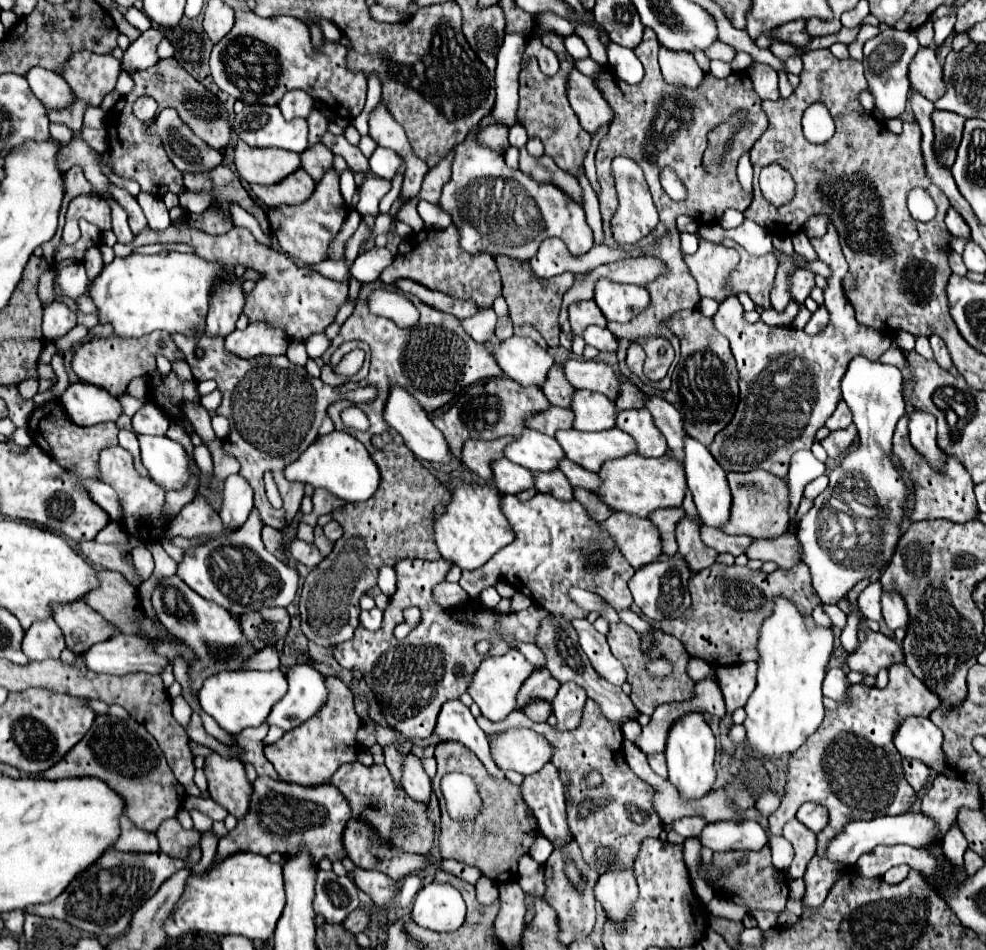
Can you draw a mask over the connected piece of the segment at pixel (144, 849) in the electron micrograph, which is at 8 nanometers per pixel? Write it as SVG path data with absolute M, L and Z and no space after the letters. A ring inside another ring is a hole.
M125 815L119 817L119 825L121 825L121 835L113 843L115 849L129 851L129 853L155 853L155 851L159 851L155 833L147 833L147 831L137 829Z

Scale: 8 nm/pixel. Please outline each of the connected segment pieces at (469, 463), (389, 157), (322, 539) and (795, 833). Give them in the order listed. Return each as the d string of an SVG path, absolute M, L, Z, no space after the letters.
M501 437L501 439L495 439L495 441L469 439L467 443L463 443L461 463L465 467L469 467L473 473L477 473L481 479L489 481L491 479L489 463L493 459L501 459L503 457L503 447L507 443L511 443L511 437Z
M377 147L369 159L371 171L381 179L393 179L397 175L401 163L403 163L403 159L393 149L385 149L385 147Z
M315 527L315 545L317 545L317 549L319 549L319 553L323 557L327 557L331 553L331 549L333 549L333 543L323 535L321 527Z
M791 819L789 823L785 823L783 827L783 837L793 845L795 849L795 859L793 865L789 867L789 877L797 879L803 877L807 863L811 861L811 857L815 855L815 833L809 831L803 823L799 823L797 819Z

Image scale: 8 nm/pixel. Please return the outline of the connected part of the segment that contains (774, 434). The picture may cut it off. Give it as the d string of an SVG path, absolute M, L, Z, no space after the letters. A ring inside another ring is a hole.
M829 223L827 235L811 239L819 259L833 271L823 291L824 305L829 311L829 325L817 335L807 335L795 327L769 327L763 321L747 323L743 319L743 307L737 297L727 297L713 323L729 343L739 369L739 405L731 423L715 435L709 451L725 473L747 473L763 469L779 479L787 479L791 455L801 449L811 449L817 429L821 429L827 417L841 401L839 381L847 371L849 361L855 355L863 355L877 361L889 347L891 337L879 331L871 331L859 325L855 309L847 303L843 291L843 279L849 271L841 253L835 227ZM799 395L799 397L789 397Z

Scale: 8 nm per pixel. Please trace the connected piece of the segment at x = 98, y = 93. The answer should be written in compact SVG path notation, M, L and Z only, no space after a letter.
M79 51L67 61L63 79L71 85L77 99L85 99L87 105L99 107L103 97L115 89L119 73L121 65L113 55Z

